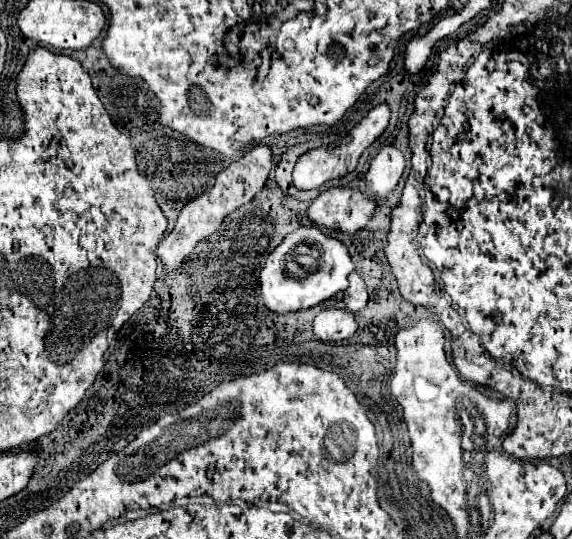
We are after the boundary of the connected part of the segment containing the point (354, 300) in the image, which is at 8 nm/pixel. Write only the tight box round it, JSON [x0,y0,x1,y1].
[343,271,369,313]

